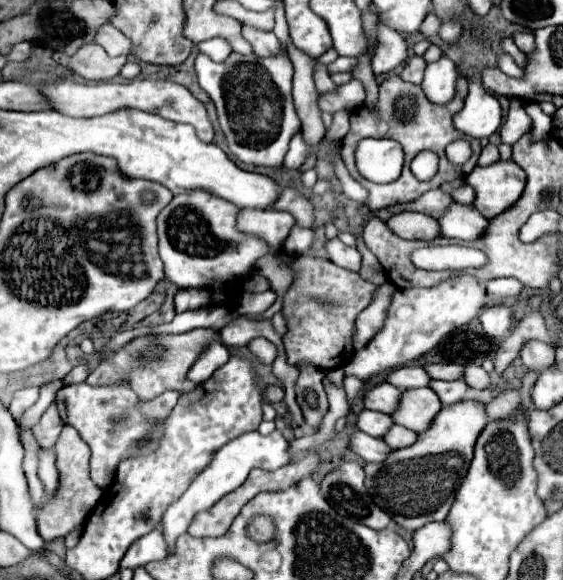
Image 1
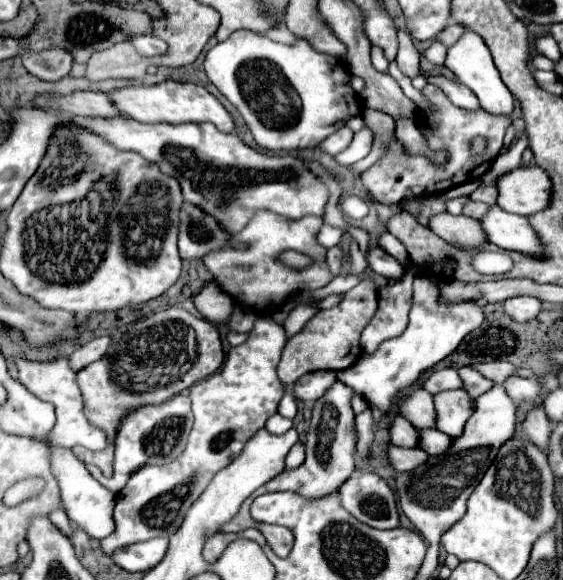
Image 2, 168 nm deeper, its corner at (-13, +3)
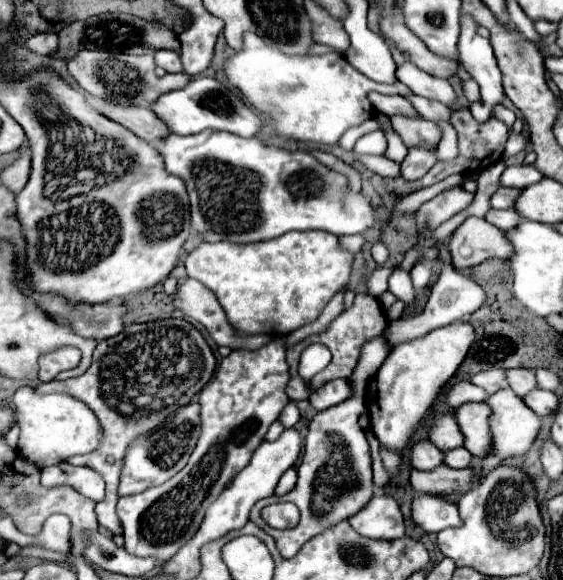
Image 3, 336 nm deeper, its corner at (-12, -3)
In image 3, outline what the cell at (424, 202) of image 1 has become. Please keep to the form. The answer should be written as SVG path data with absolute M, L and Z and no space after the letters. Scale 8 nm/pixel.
M491 209L491 211L487 213L487 221L507 233L509 229L515 229L515 227L523 221L523 217L521 217L519 213L515 213L515 209L507 209L507 211Z

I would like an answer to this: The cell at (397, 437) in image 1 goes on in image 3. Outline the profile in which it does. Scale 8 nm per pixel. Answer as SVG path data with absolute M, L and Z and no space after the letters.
M453 449L451 453L445 453L445 465L453 469L467 469L473 461L473 455L467 449Z

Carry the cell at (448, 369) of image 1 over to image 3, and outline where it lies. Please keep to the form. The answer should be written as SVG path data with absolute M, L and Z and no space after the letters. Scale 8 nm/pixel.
M509 369L507 381L509 381L509 387L515 393L519 393L519 397L525 397L529 391L537 389L535 371L529 371L529 369Z

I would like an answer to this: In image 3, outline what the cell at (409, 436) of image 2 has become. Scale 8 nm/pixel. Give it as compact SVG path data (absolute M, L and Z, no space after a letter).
M431 441L417 443L411 449L411 465L419 471L433 471L435 467L443 465L443 453Z

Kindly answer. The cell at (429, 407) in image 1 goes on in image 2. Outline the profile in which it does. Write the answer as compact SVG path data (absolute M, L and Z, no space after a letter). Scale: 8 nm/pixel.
M464 389L440 391L434 395L436 407L436 429L456 437L464 431L464 423L474 411L474 401L464 393Z

